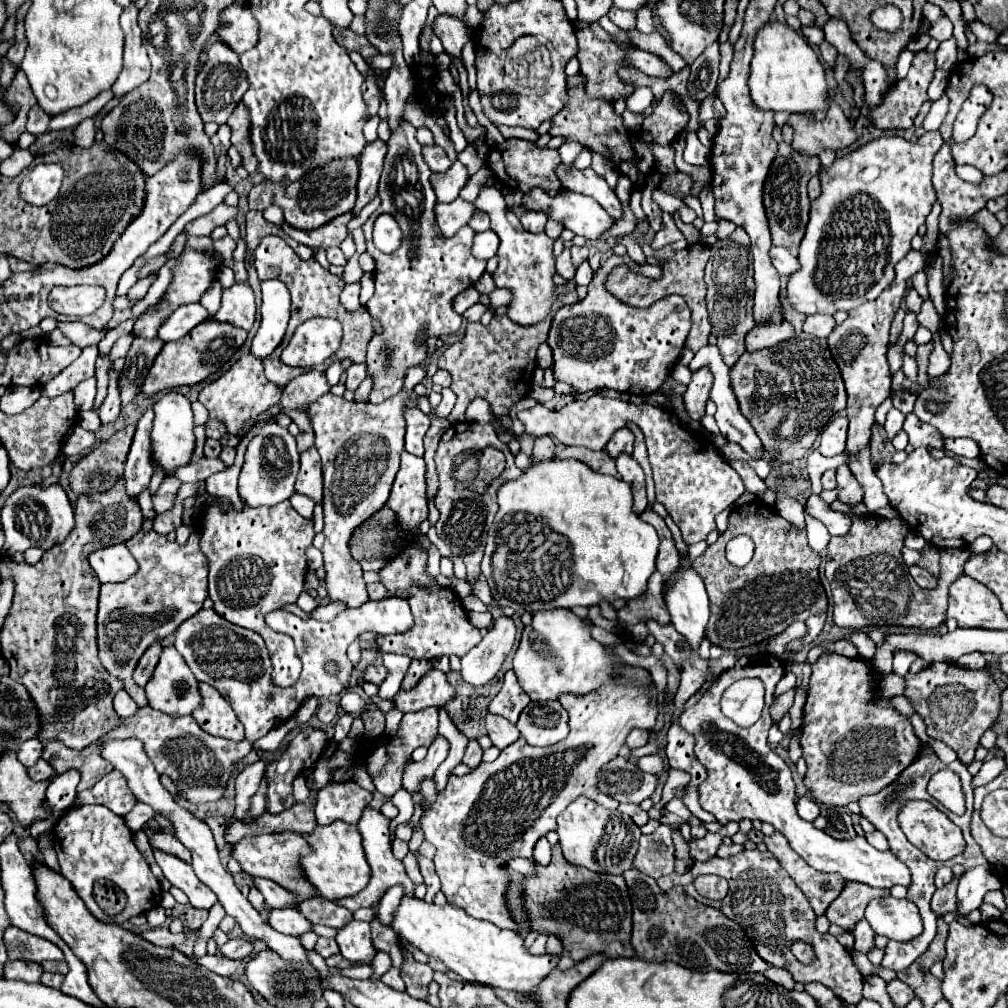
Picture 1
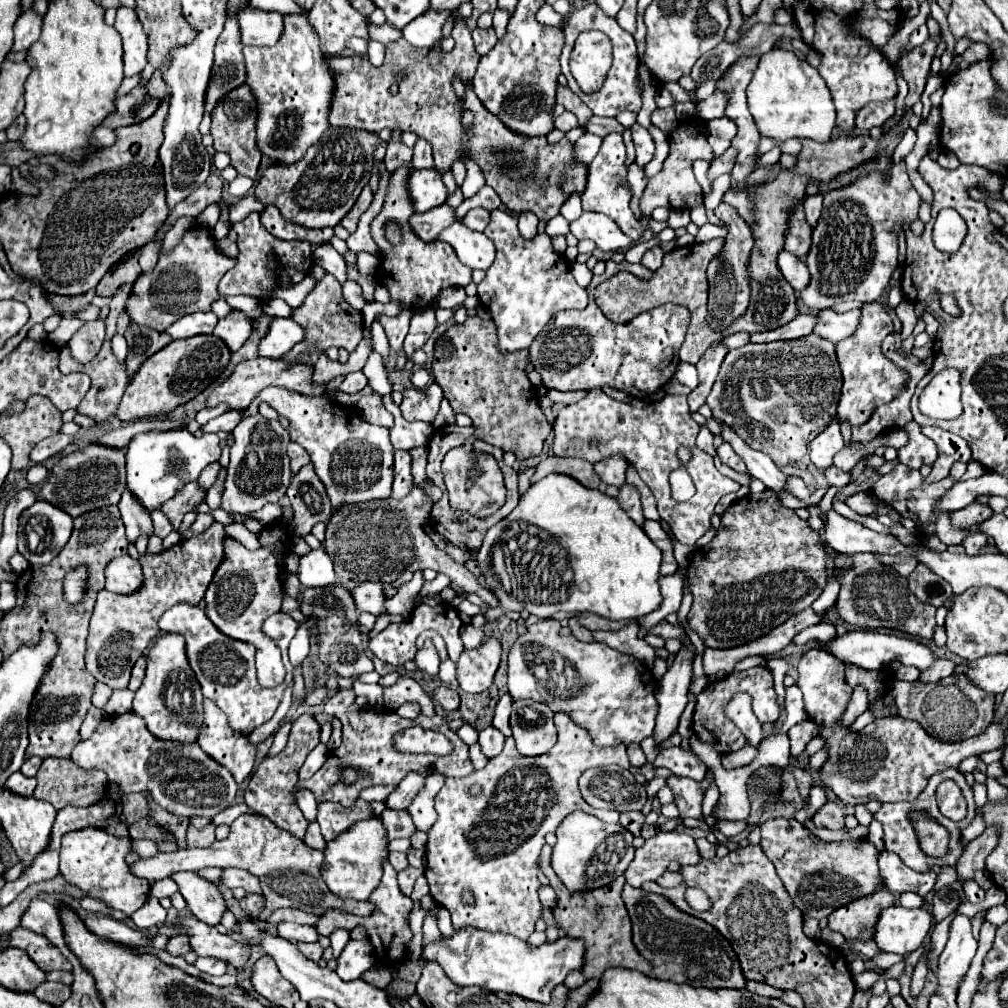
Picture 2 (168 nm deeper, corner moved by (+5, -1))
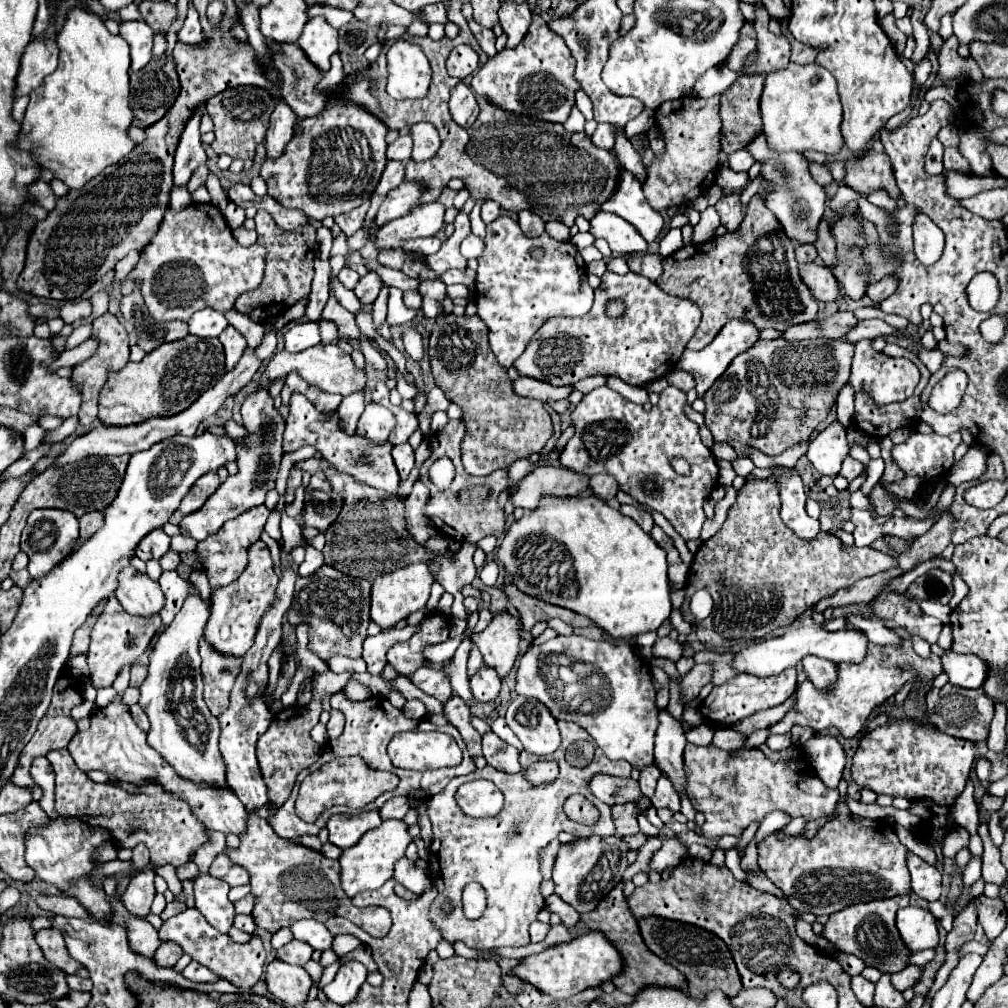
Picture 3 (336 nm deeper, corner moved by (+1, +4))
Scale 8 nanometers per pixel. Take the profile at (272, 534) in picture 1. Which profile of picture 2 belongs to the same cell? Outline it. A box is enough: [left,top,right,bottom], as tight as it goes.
[204,526,290,688]

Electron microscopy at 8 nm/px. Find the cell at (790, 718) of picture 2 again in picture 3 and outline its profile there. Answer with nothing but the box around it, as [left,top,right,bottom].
[766,639,942,737]

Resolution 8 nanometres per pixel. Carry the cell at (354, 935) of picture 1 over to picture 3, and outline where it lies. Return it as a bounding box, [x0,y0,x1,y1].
[322,959,368,1005]

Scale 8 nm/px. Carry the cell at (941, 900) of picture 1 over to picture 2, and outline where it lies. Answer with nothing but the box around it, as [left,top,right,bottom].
[956,826,998,882]

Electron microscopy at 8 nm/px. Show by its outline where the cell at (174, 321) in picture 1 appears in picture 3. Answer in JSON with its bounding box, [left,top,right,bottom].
[188,309,228,337]

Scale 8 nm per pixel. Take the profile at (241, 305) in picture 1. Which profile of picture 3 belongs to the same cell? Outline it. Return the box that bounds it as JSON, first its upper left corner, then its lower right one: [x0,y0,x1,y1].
[220,325,246,371]

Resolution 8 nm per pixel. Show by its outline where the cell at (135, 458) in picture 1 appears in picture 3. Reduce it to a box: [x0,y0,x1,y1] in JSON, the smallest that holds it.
[136,529,170,561]

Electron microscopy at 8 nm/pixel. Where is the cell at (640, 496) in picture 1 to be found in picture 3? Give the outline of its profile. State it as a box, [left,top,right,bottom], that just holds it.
[620,505,654,533]

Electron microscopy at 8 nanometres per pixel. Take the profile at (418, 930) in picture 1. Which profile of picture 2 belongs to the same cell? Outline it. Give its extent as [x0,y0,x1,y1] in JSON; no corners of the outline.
[424,928,584,1004]

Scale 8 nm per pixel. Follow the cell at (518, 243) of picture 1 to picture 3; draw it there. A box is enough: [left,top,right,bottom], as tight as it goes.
[474,215,594,367]

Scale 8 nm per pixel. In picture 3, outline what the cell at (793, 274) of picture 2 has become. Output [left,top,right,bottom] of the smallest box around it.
[800,263,840,301]

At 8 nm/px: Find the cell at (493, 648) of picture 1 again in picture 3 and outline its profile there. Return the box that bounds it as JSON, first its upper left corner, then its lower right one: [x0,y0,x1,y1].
[470,665,500,701]

